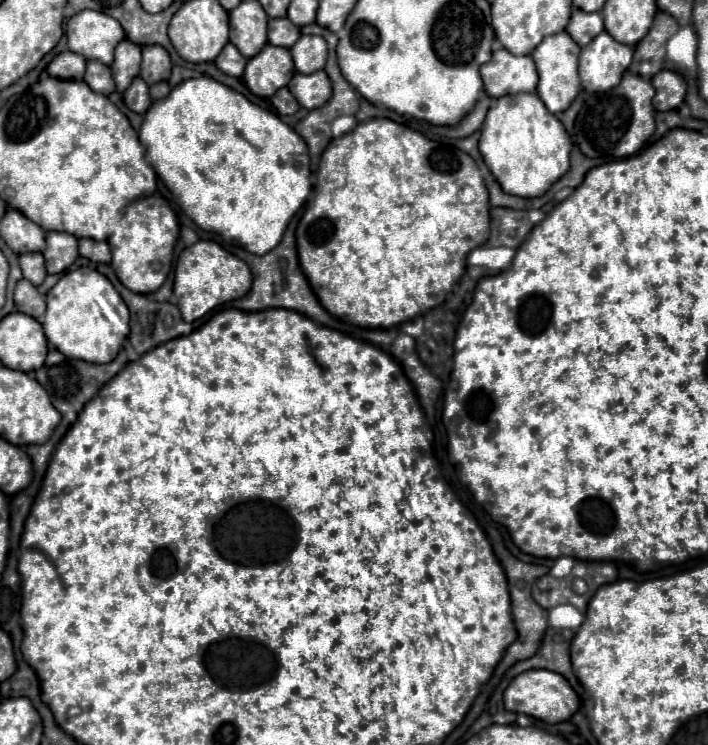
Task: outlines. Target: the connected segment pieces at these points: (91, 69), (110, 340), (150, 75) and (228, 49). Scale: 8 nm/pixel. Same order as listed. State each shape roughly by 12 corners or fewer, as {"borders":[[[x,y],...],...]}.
{"borders":[[[90,60],[84,82],[98,94],[112,94],[114,80],[106,64]],[[94,268],[46,296],[44,332],[64,356],[112,362],[130,312]],[[154,44],[142,48],[146,84],[170,78],[170,56]],[[226,44],[214,62],[224,74],[240,78],[246,58]]]}

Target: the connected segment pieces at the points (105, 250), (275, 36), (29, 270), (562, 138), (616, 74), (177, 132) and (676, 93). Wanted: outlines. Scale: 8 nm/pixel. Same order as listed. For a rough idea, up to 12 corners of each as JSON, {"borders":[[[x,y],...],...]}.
{"borders":[[[82,238],[80,256],[110,262],[108,242]],[[288,18],[268,20],[268,42],[290,48],[300,28]],[[40,252],[20,254],[20,268],[26,280],[40,286],[46,278]],[[536,94],[502,96],[480,152],[506,194],[542,196],[572,140]],[[598,34],[580,54],[586,92],[614,88],[634,48]],[[210,76],[144,116],[198,228],[266,254],[312,190],[304,138]],[[674,70],[652,78],[654,108],[676,110],[686,98],[686,80]]]}

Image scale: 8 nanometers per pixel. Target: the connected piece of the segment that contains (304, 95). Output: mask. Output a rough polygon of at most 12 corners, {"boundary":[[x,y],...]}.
{"boundary":[[324,70],[296,72],[288,84],[300,106],[326,104],[332,84]]}

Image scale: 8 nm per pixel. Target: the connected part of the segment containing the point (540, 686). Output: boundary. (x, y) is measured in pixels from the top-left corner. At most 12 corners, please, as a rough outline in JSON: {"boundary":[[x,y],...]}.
{"boundary":[[526,670],[506,688],[510,712],[548,724],[580,700],[564,676]]}

